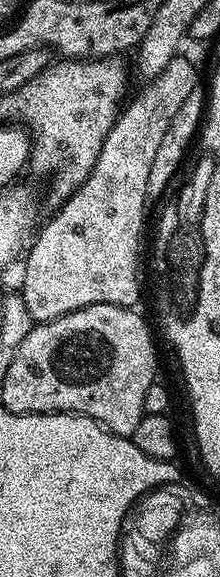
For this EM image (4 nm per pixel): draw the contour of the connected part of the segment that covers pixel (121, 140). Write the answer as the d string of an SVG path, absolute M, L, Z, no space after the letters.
M184 55L173 57L171 63L167 63L167 67L163 67L163 71L146 84L149 86L118 114L89 178L71 196L64 198L62 205L65 206L46 225L44 222L40 226L24 258L25 278L19 290L19 296L34 322L54 321L88 305L133 307L138 304L136 301L141 297L141 236L145 233L145 204L151 201L147 195L151 163L155 163L155 154L171 119L198 84L196 67Z

